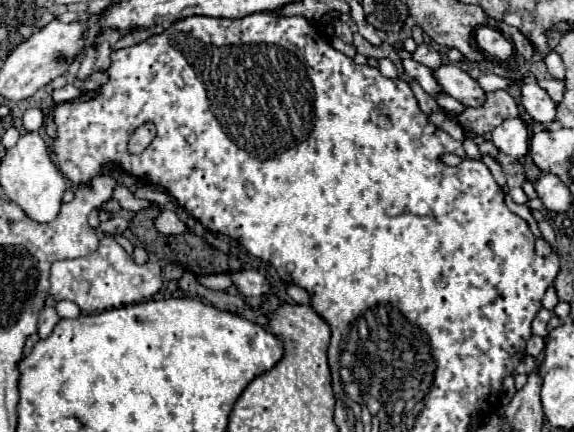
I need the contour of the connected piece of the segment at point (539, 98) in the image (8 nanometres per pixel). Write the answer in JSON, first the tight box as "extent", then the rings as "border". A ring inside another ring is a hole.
{"extent":[521,76,557,126],"border":[[[525,76],[521,80],[521,102],[533,120],[539,120],[545,126],[555,122],[557,106],[551,96],[537,84],[535,76]]]}

